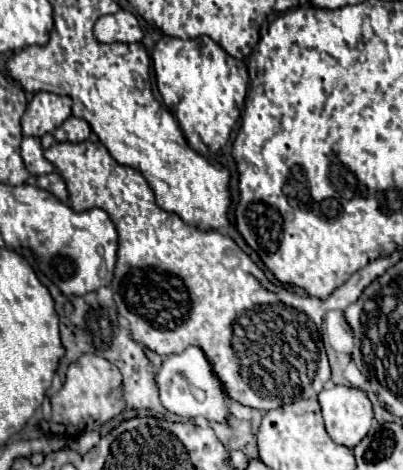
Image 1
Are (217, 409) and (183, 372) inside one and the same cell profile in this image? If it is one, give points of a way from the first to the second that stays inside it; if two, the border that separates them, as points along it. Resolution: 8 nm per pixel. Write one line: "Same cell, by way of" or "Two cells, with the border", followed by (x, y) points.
Same cell, by way of (217, 396)

